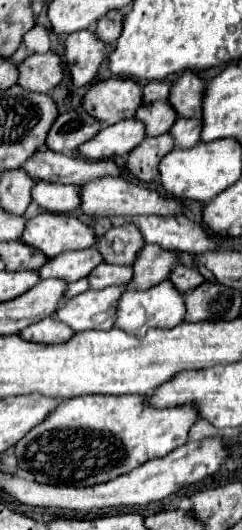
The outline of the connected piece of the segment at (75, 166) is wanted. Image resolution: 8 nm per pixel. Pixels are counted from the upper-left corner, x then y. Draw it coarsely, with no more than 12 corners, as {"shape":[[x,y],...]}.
{"shape":[[52,150],[22,164],[32,180],[82,184],[120,176],[112,160],[88,162]]}

